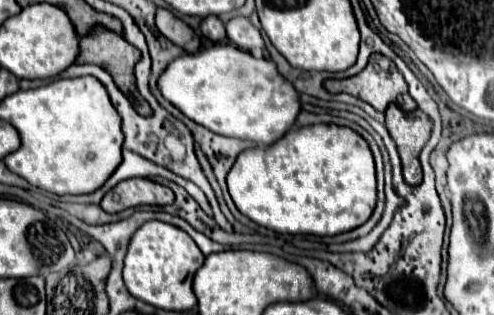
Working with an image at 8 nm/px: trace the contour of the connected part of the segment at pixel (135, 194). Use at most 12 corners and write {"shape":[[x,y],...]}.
{"shape":[[126,179],[100,207],[120,213],[138,205],[174,203],[172,189],[150,179]]}

